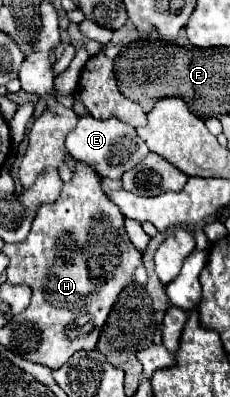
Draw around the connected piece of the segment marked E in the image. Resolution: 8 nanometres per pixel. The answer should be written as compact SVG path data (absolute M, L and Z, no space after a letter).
M89 114L81 116L75 130L71 130L71 134L67 134L65 148L71 154L71 158L85 162L101 178L121 178L125 170L135 168L149 154L147 144L137 136L133 126L129 126L117 118L95 120Z

